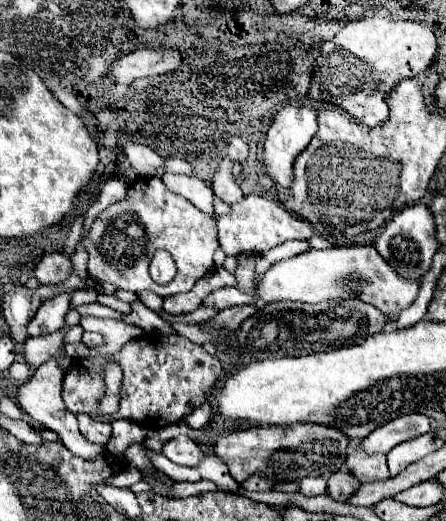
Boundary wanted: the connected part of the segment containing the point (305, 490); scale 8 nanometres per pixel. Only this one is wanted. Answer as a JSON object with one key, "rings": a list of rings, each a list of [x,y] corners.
{"rings":[[[306,477],[300,481],[300,493],[306,497],[316,497],[326,493],[326,479],[324,477]]]}

